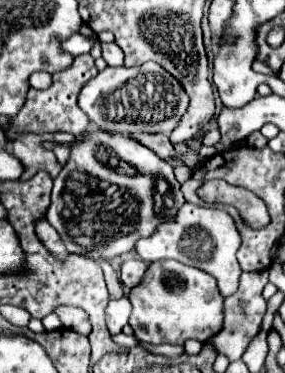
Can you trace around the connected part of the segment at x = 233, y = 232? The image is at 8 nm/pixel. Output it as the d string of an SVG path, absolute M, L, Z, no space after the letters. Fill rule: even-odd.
M185 203L177 211L175 219L157 225L157 231L153 235L143 237L141 241L135 243L135 251L147 263L153 263L157 259L177 259L185 265L211 273L217 279L223 297L233 295L239 287L241 267L235 257L239 247L241 247L241 235L227 211L219 211L213 207L199 207L191 203Z

